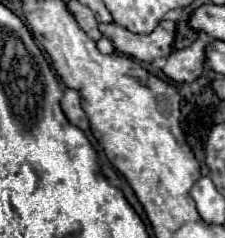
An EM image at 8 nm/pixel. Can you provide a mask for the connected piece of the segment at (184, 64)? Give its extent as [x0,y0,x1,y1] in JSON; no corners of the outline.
[164,39,208,81]

